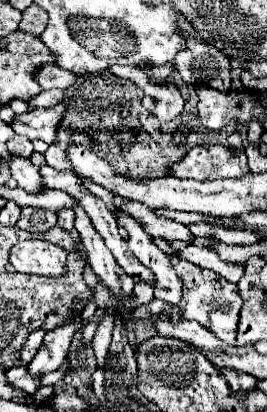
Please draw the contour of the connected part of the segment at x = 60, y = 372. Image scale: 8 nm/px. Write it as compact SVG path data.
M66 358L66 360L57 371L44 375L41 378L41 386L54 386L64 378L67 369L72 369L69 358Z

